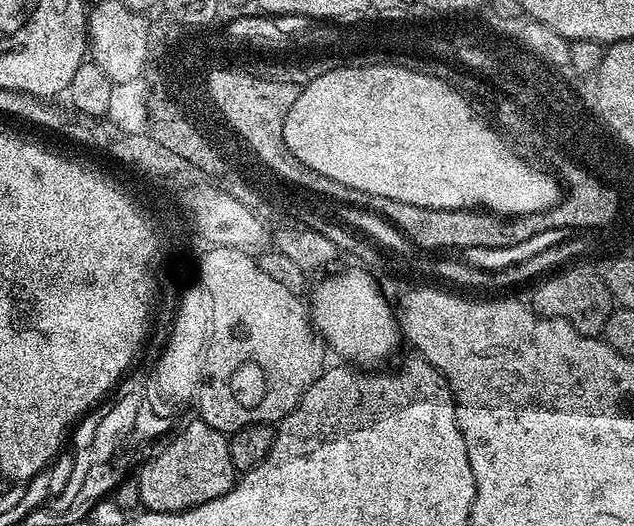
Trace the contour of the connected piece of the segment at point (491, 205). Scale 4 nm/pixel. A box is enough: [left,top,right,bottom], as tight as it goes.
[283,69,555,216]

